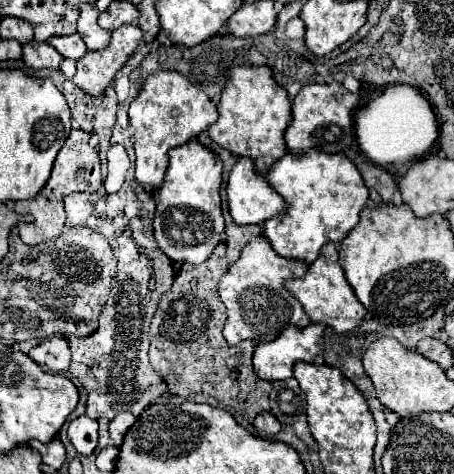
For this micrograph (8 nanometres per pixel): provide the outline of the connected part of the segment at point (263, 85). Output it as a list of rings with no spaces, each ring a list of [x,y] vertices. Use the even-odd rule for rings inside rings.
[[[234,66],[222,90],[218,114],[218,120],[208,128],[210,140],[238,158],[252,158],[258,174],[266,174],[268,168],[286,154],[284,130],[292,118],[290,98],[286,90],[274,82],[272,70],[268,66]]]

